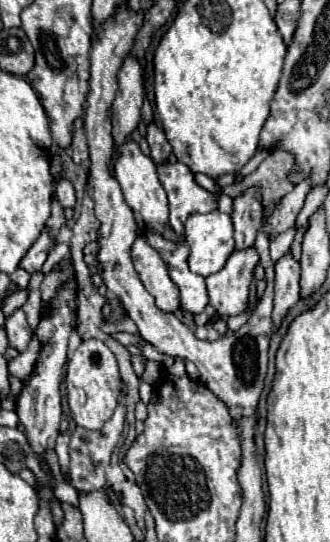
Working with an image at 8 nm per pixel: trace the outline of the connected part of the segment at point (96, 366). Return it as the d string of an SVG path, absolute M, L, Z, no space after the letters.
M84 340L76 352L68 358L66 364L66 388L68 388L68 404L72 418L78 426L84 428L102 428L106 420L114 414L114 408L118 404L118 392L120 392L120 374L118 374L118 362L110 348L102 340Z

